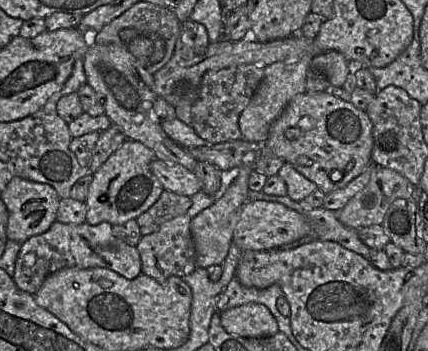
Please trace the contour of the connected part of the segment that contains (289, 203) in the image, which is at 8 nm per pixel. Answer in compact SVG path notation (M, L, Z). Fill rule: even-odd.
M249 189L249 197L250 199L281 203L286 207L302 214L310 222L312 235L308 235L277 249L297 248L315 239L329 240L339 243L344 248L354 251L370 261L370 248L359 238L358 229L343 225L338 220L336 212L323 207L312 208L310 206L302 206L300 201L294 201L287 195L267 195L263 191L251 191Z

